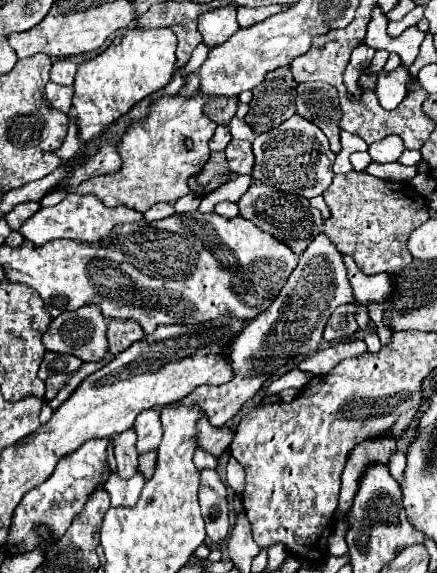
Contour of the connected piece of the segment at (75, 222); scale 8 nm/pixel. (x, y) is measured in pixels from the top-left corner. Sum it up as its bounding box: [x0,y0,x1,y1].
[19,194,143,244]

